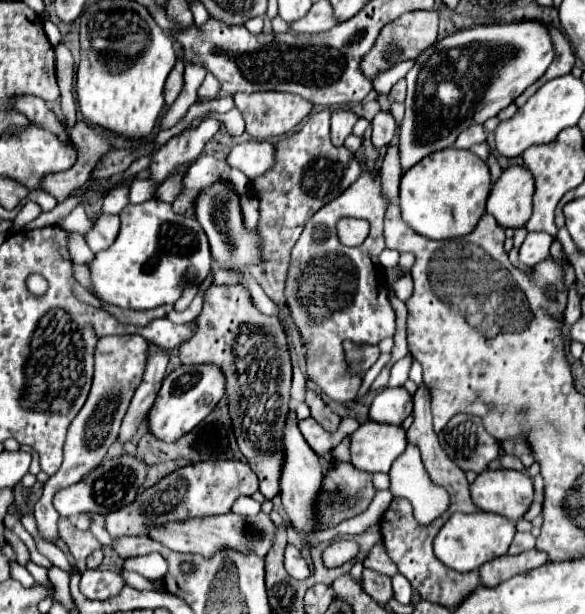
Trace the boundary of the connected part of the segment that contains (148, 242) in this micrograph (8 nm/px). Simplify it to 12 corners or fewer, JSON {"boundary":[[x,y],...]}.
{"boundary":[[150,198],[88,264],[92,294],[150,310],[206,280],[196,218]]}

